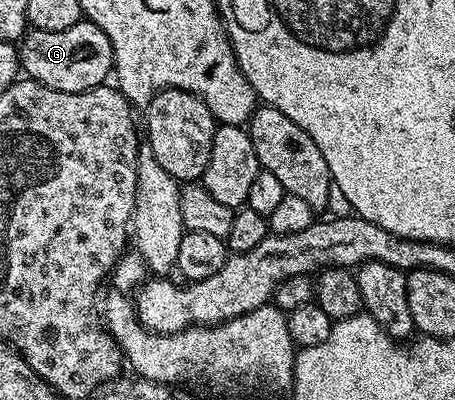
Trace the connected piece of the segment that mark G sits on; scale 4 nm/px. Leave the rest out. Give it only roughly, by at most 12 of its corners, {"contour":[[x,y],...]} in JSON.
{"contour":[[94,21],[30,28],[26,78],[78,93],[106,84],[113,48]]}

